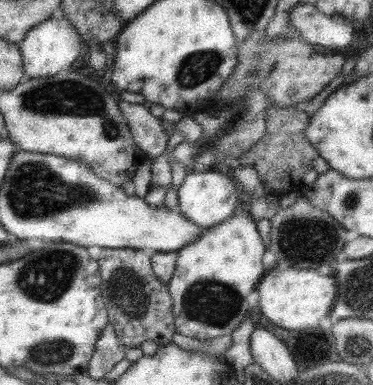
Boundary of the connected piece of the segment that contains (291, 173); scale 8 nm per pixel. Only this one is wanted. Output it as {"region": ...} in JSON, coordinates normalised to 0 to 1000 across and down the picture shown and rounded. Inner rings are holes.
{"region":[[[724,275],[716,283],[713,345],[697,358],[646,410],[649,431],[684,431],[697,468],[732,486],[737,504],[753,512],[769,506],[777,494],[807,488],[807,462],[823,442],[834,442],[836,416],[855,405],[850,387],[823,358],[820,332],[831,314],[831,299],[820,288],[802,288],[786,278]]]}

